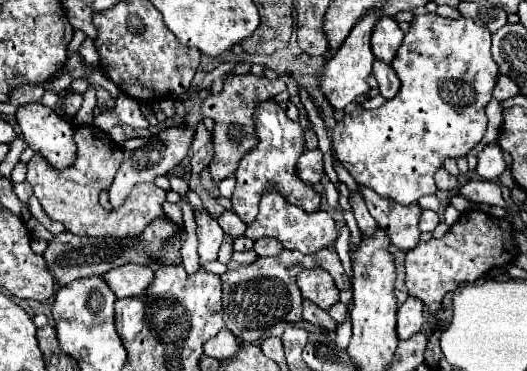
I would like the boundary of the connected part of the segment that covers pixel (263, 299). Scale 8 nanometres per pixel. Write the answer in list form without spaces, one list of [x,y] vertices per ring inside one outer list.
[[[283,250],[279,256],[273,258],[257,258],[253,264],[249,266],[241,266],[235,270],[227,270],[225,274],[221,274],[221,288],[223,288],[223,322],[225,328],[233,332],[233,336],[237,338],[237,342],[259,342],[261,334],[283,322],[301,322],[301,302],[297,302],[297,274],[303,268],[313,268],[313,266],[321,266],[325,268],[340,291],[351,290],[351,280],[345,274],[341,260],[337,256],[337,252],[329,252],[329,250],[321,250],[313,256],[303,256],[301,252],[295,250]]]

